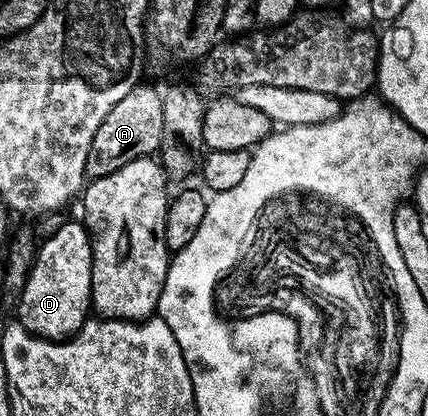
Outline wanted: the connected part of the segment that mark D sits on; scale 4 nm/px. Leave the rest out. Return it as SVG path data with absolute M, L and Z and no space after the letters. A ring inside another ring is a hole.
M75 220L57 227L41 242L35 256L35 265L31 267L31 275L18 298L17 322L29 333L52 340L66 340L79 333L92 309L91 236L82 221Z

